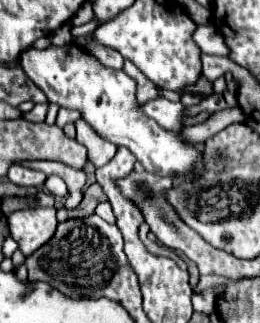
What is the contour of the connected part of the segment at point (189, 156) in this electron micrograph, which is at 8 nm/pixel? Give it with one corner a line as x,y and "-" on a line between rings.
68,43
62,47
28,49
22,53
20,61
26,75
46,93
48,103
58,107
68,107
80,111
82,119
104,139
114,145
124,145
136,159
152,173
158,175
186,175
192,173
198,163
202,165
202,145
188,145
176,133
160,129
156,121
146,117
136,101
136,81
128,77
122,69
112,69
102,65
92,53
88,53
78,43

